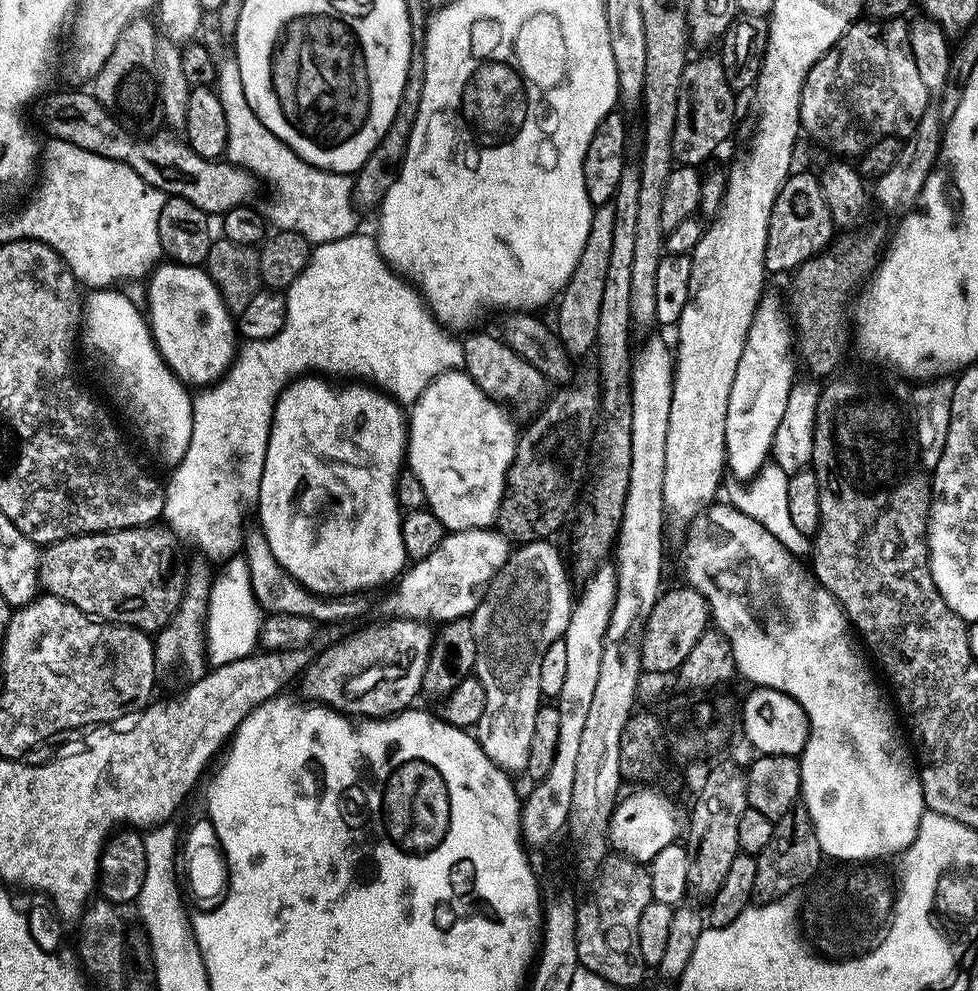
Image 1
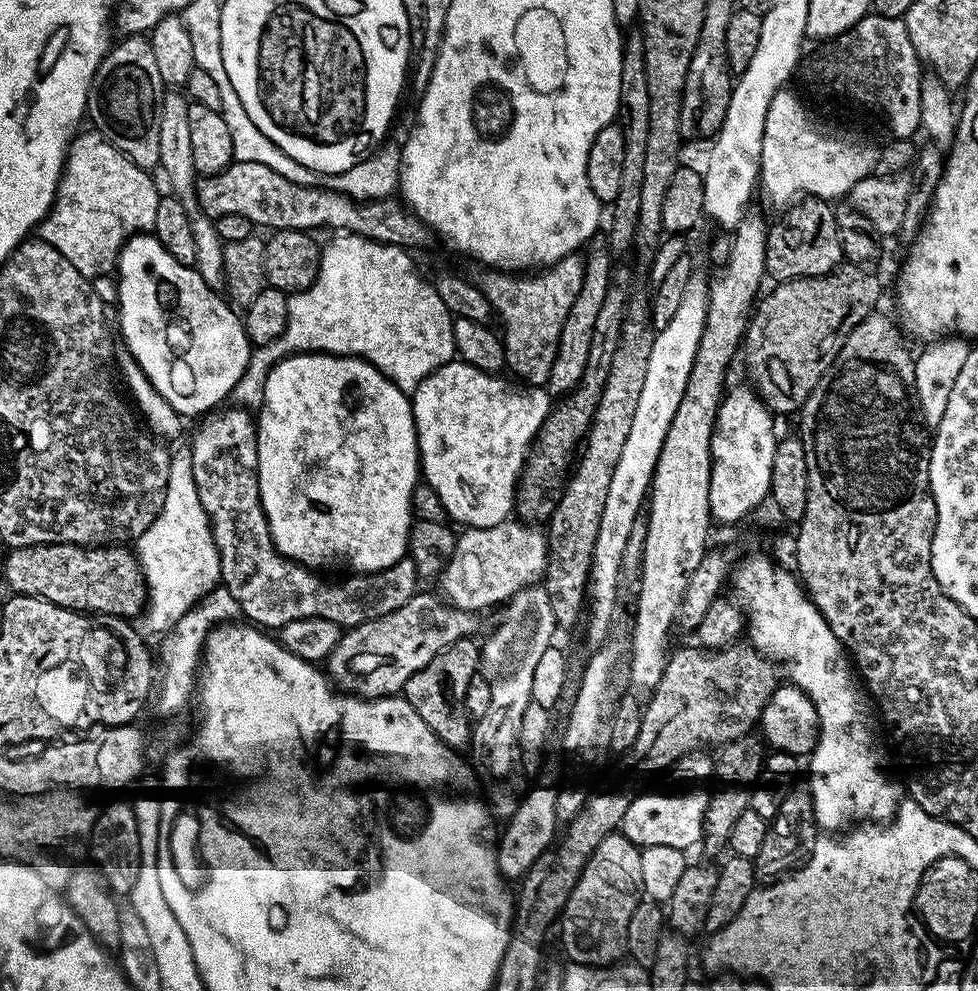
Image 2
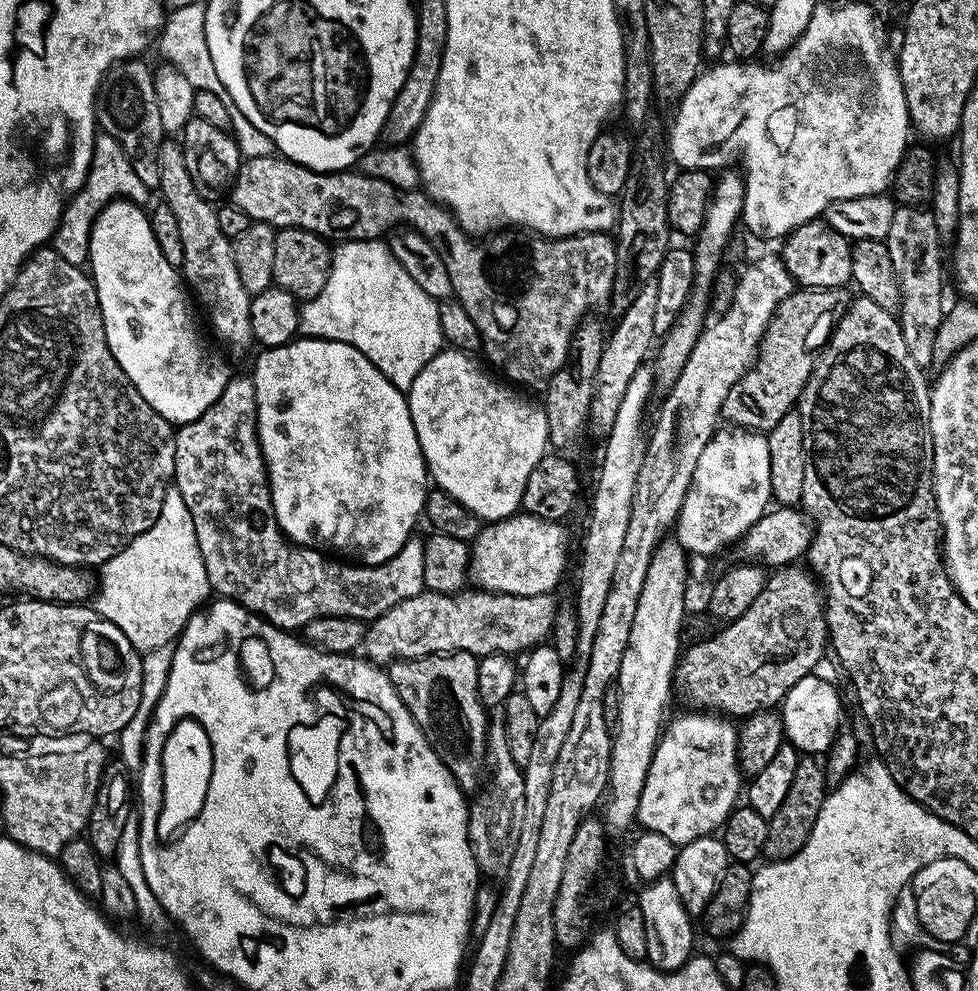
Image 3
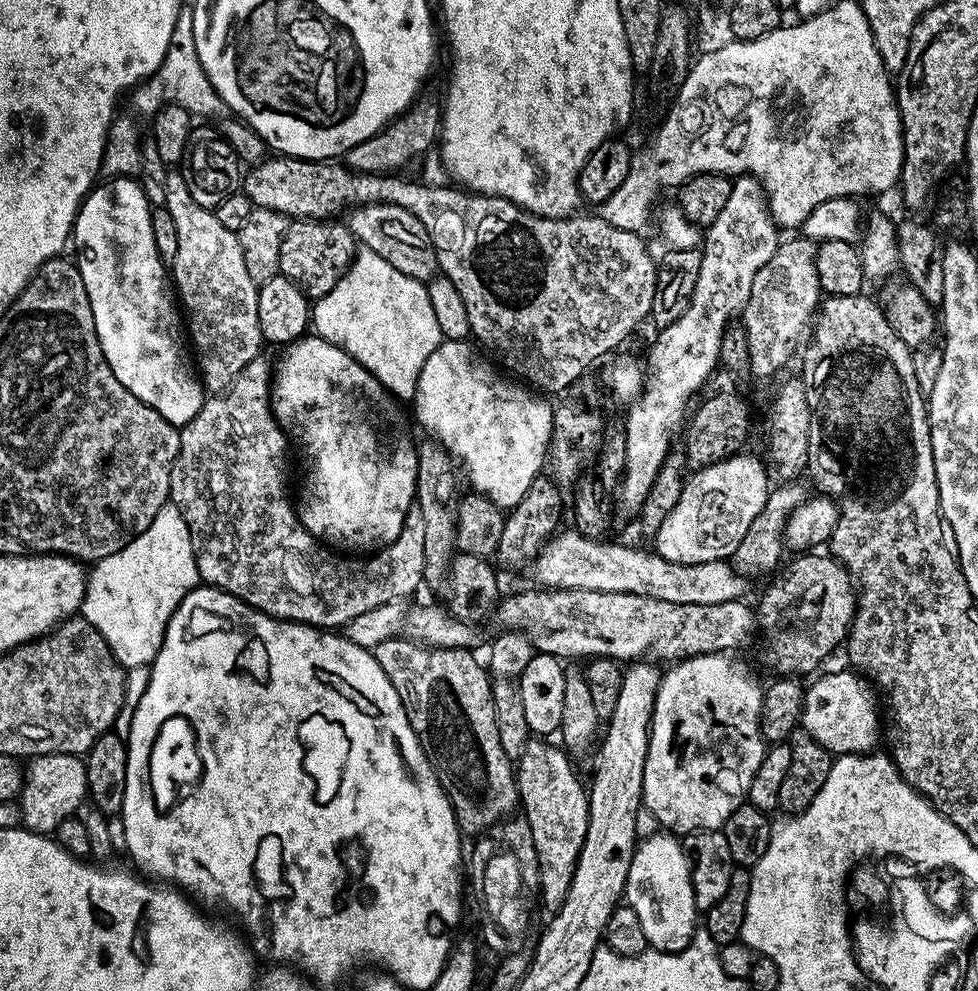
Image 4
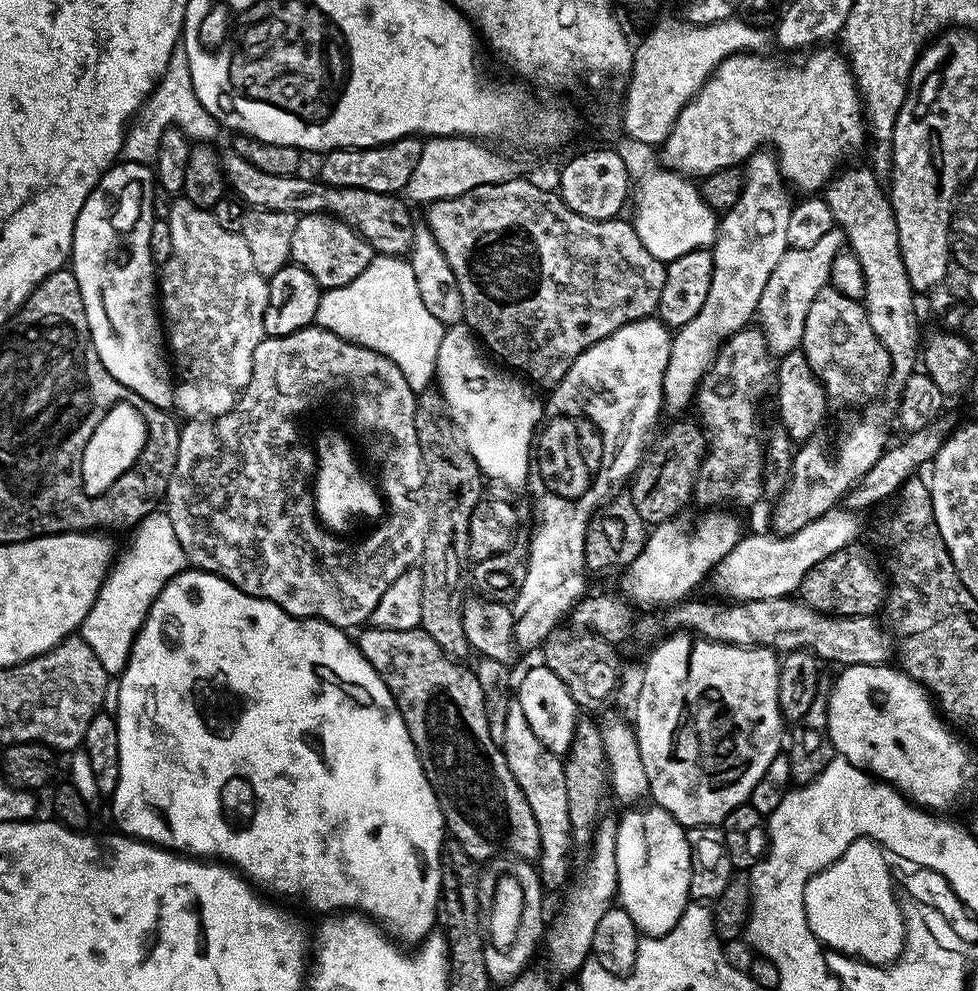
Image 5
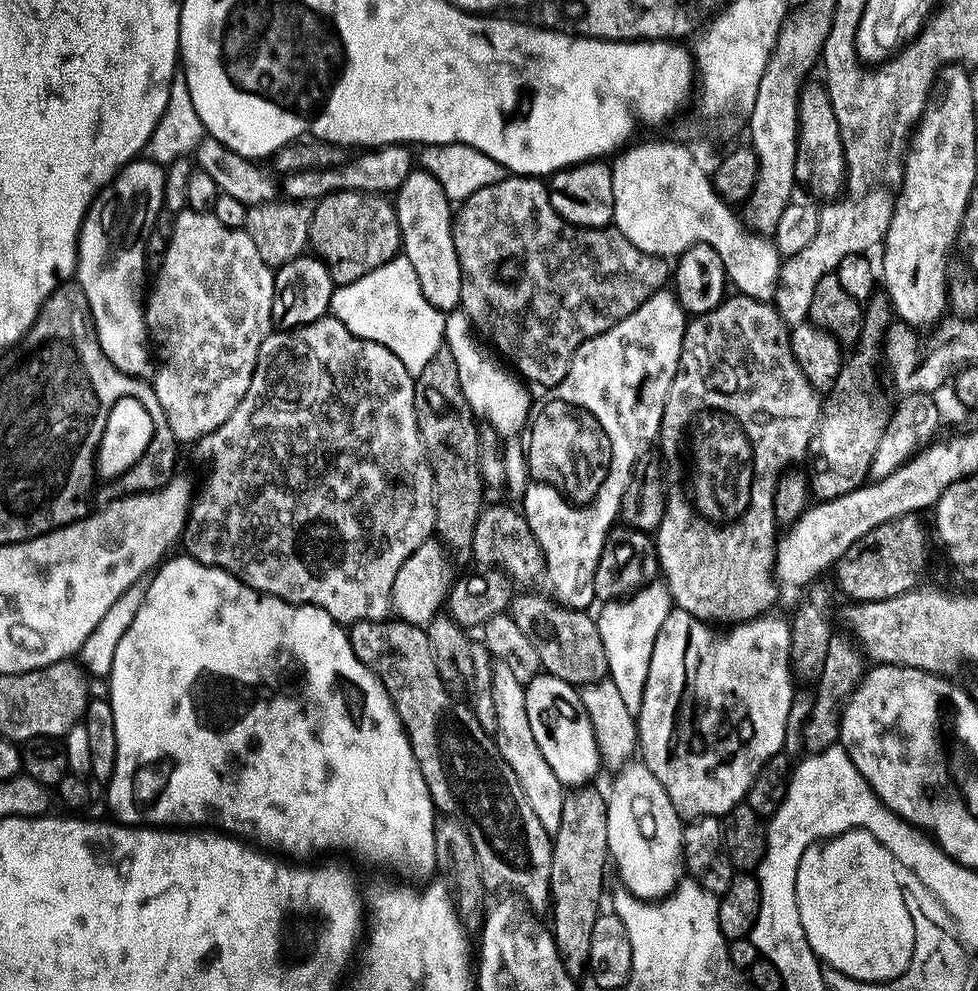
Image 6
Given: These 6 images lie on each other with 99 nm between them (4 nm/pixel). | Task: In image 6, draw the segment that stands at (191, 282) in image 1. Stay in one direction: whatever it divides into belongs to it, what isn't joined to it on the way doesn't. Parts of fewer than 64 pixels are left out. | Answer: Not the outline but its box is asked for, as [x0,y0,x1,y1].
[75,163,164,378]

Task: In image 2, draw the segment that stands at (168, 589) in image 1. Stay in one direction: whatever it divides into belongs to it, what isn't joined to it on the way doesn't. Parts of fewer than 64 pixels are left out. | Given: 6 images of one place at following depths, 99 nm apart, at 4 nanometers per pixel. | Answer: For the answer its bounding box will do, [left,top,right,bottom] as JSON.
[8,544,144,618]

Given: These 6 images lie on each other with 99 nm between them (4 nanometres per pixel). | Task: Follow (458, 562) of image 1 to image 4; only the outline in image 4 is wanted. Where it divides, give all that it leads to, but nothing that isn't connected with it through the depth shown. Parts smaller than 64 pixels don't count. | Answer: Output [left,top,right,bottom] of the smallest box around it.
[530,530,745,606]

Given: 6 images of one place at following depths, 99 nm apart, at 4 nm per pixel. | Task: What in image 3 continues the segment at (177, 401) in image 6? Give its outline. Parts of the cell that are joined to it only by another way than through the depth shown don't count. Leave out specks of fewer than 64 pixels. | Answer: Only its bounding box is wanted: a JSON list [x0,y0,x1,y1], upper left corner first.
[158,139,253,352]

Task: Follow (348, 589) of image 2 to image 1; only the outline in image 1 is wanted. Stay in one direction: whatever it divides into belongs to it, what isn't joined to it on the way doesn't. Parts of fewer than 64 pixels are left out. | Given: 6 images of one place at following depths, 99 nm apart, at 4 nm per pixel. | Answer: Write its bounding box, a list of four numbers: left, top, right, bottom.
[242,530,371,625]

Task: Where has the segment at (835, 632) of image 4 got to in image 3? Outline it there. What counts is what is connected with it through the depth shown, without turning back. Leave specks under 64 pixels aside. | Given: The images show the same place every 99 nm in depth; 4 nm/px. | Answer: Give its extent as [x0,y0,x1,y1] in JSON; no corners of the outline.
[675,566,830,718]

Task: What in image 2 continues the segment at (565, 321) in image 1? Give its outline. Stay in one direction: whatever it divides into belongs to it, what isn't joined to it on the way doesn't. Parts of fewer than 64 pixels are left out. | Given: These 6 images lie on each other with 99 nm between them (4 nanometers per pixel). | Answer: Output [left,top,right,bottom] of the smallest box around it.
[546,238,614,397]

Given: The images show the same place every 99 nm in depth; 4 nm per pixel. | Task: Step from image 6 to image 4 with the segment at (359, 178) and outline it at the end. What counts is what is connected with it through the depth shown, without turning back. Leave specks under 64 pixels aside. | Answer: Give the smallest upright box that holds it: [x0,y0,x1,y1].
[342,94,442,176]

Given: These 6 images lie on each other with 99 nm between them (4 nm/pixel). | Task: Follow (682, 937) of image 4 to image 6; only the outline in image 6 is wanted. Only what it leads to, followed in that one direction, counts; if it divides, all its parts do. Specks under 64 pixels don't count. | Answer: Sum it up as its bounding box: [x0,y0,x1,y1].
[606,762,685,900]

